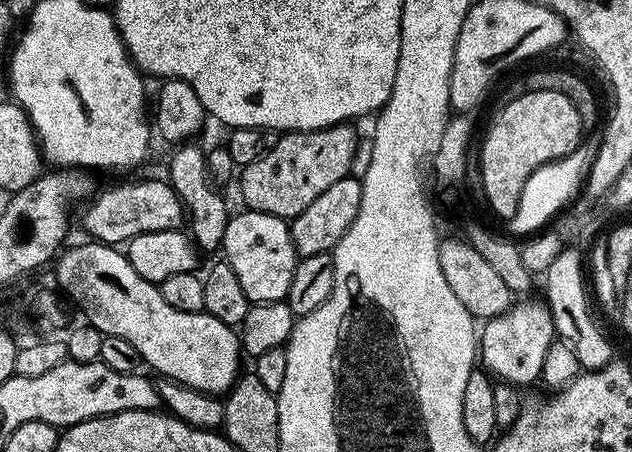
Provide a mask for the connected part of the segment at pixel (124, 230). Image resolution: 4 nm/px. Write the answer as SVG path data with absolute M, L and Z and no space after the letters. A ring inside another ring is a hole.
M169 179L130 180L127 184L116 184L112 188L95 191L81 205L82 228L91 241L111 246L125 245L132 238L160 230L179 231L184 224L182 199L174 192Z

